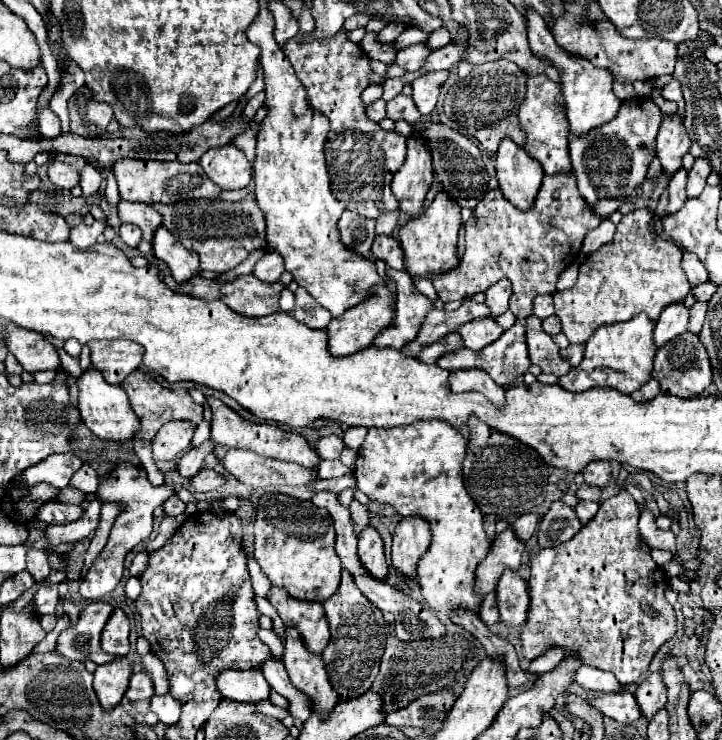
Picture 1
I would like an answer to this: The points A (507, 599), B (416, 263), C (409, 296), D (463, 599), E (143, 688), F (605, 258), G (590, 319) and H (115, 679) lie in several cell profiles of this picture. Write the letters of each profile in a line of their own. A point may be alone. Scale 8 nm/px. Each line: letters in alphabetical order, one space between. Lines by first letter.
A
B
C
D
E
F G
H

